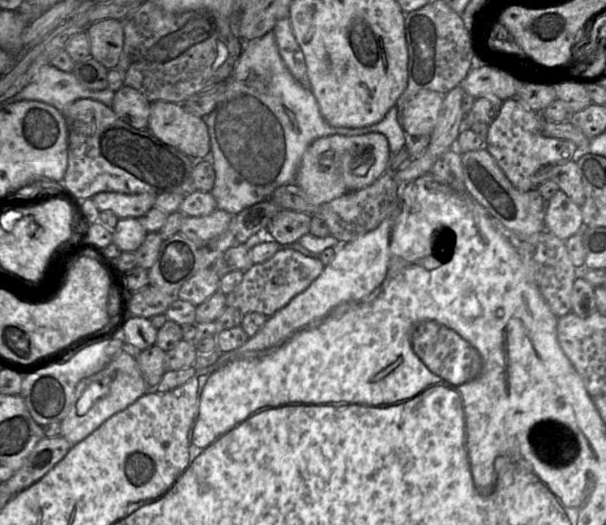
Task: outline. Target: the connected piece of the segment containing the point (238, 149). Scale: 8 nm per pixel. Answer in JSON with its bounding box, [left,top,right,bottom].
[203,31,406,215]

